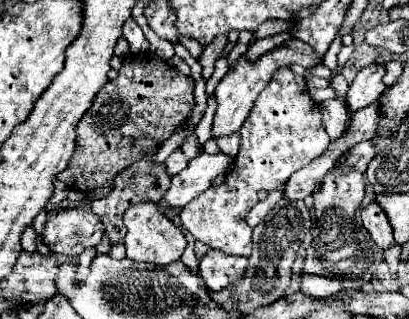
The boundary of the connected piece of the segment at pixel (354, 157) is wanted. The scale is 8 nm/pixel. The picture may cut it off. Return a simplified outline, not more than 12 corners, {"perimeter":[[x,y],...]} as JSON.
{"perimeter":[[365,140],[353,146],[345,168],[365,172],[377,154],[377,142]]}

